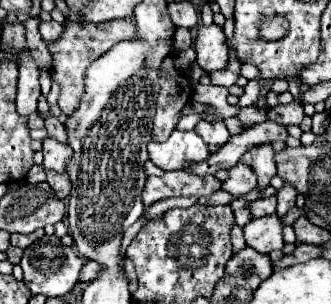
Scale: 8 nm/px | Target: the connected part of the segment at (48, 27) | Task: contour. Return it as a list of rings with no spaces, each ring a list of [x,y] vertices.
[[[49,20],[49,22],[39,22],[39,32],[41,32],[41,36],[43,36],[43,40],[47,42],[47,44],[51,44],[51,42],[55,42],[59,36],[61,36],[61,32],[63,32],[63,26],[59,24],[59,22],[55,22],[55,20]]]

